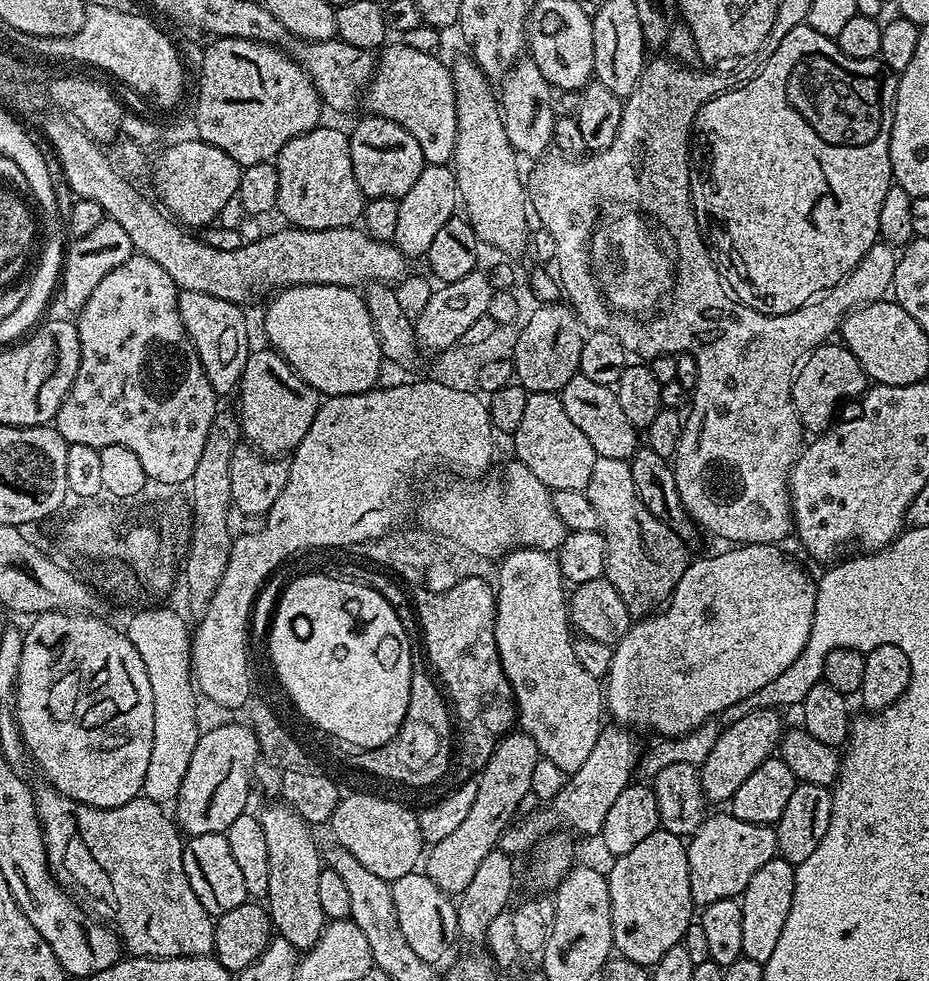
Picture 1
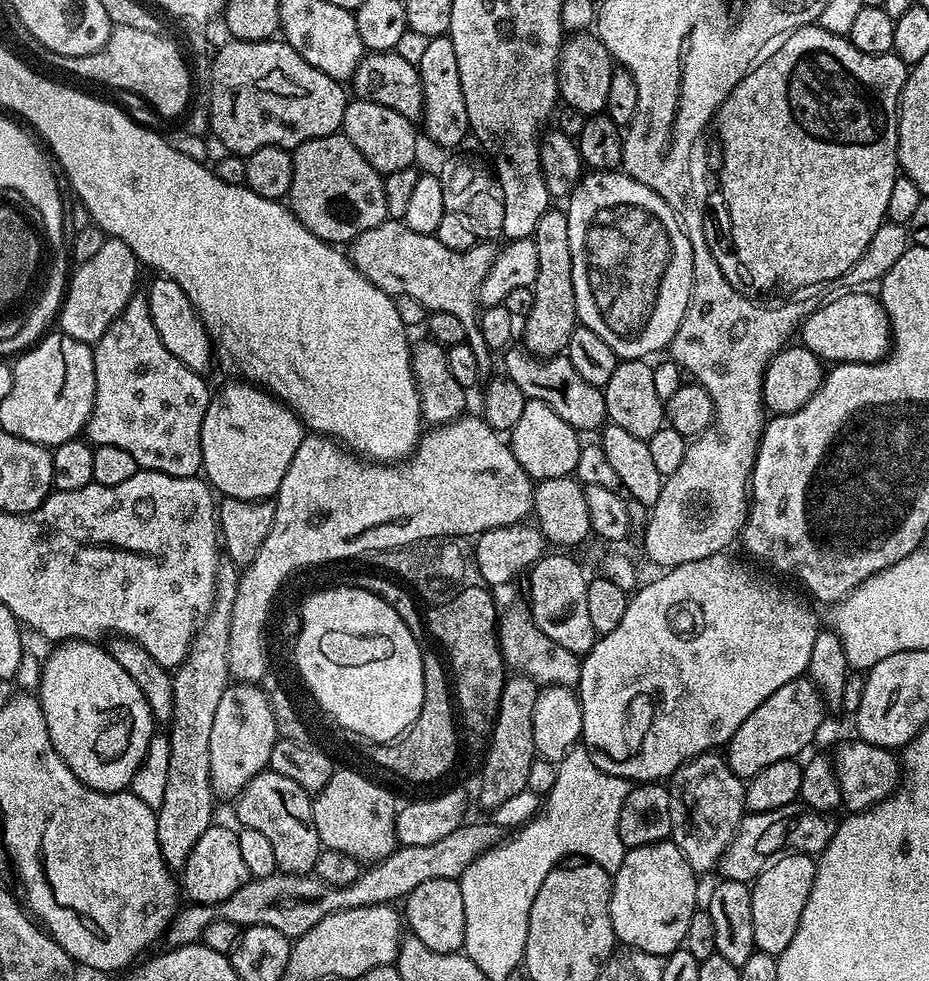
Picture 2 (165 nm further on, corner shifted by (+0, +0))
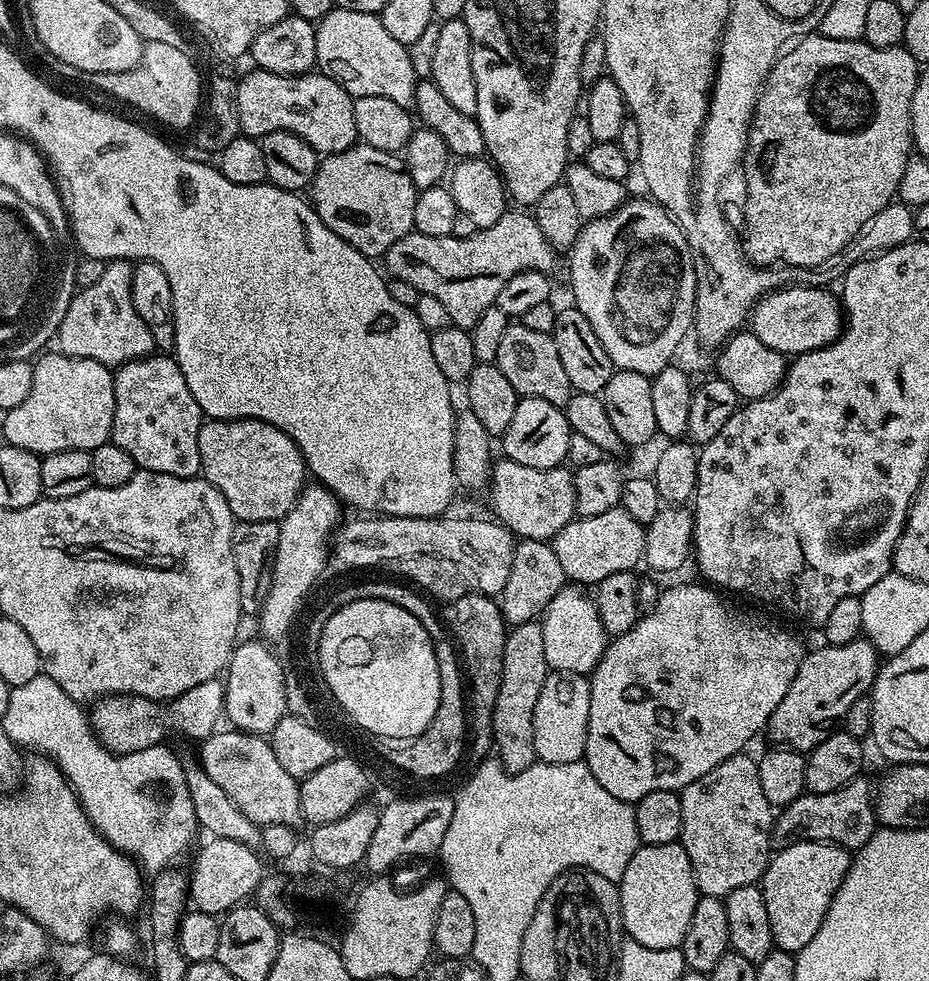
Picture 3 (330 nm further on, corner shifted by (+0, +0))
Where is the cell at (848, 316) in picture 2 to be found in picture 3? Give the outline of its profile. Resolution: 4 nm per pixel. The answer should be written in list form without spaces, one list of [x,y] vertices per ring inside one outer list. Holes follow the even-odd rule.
[[[784,288],[781,292],[769,291],[756,301],[750,313],[750,330],[770,350],[778,350],[784,353],[785,357],[795,358],[809,352],[818,350],[827,344],[833,344],[844,329],[844,309],[841,301],[832,292],[824,288]]]

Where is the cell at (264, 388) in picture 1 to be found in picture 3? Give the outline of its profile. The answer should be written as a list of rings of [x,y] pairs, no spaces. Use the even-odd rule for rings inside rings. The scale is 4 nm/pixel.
[[[205,419],[198,430],[198,454],[203,479],[209,480],[222,494],[222,498],[226,498],[226,506],[230,506],[237,521],[279,522],[306,487],[304,455],[298,450],[298,446],[285,432],[278,430],[278,426],[270,426],[261,420]]]

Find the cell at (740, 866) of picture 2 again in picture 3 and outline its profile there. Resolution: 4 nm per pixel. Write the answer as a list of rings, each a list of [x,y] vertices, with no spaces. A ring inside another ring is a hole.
[[[857,778],[838,790],[830,790],[830,794],[808,792],[779,809],[770,836],[780,846],[798,842],[822,842],[855,850],[876,833],[877,827],[873,785],[868,785],[864,778]]]

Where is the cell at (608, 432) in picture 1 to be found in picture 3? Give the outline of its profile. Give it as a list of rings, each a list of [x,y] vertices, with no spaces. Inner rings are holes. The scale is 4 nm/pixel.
[[[519,322],[509,323],[506,334],[502,334],[502,343],[498,346],[494,362],[500,367],[502,374],[510,378],[510,386],[514,386],[519,397],[546,398],[546,402],[563,408],[574,395],[570,378],[566,378],[566,369],[558,358],[558,346],[554,346],[551,335],[538,334],[538,330],[530,330],[530,326]]]

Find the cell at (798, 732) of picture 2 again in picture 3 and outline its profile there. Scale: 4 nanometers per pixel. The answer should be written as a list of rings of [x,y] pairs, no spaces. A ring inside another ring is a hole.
[[[857,638],[845,644],[825,643],[823,647],[813,652],[811,649],[805,655],[794,682],[790,682],[790,690],[786,690],[774,714],[770,714],[766,732],[772,735],[773,745],[792,748],[801,754],[811,752],[843,721],[846,710],[858,698],[869,695],[878,671],[874,645],[866,638]]]

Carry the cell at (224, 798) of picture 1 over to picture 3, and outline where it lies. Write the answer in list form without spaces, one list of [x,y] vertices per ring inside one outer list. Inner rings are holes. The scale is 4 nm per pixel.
[[[256,640],[237,643],[228,659],[224,680],[224,716],[232,723],[229,725],[233,729],[249,732],[251,736],[267,737],[288,712],[286,676],[279,658],[268,649],[271,647]]]

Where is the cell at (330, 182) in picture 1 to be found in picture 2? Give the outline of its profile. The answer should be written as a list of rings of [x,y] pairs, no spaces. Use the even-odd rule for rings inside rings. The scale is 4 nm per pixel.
[[[342,134],[323,136],[307,140],[295,145],[292,152],[292,165],[294,178],[290,182],[290,190],[286,197],[292,213],[310,230],[319,240],[327,240],[333,246],[347,245],[358,234],[366,230],[374,230],[383,220],[389,219],[386,210],[386,190],[384,189],[384,176],[362,158],[362,154]]]

